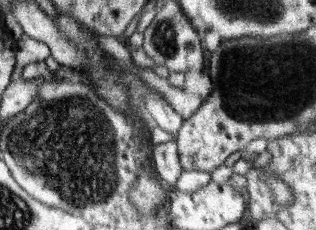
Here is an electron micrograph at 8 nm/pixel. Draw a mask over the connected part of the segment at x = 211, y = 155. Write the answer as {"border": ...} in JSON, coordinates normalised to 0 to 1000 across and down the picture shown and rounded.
{"border":[[[674,396],[665,422],[589,522],[560,578],[566,709],[576,739],[630,739],[671,748],[693,717],[712,709],[712,691],[744,661],[772,661],[782,626],[807,600],[832,596],[845,613],[873,609],[927,587],[934,535],[921,526],[854,526],[839,535],[788,535],[756,526],[725,500],[712,474],[699,474],[699,413],[693,396]]]}

